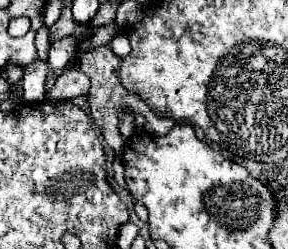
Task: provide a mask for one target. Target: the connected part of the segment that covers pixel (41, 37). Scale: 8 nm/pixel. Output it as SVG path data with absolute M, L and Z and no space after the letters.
M43 26L37 33L35 37L35 45L38 50L38 56L40 60L48 60L48 51L50 48L50 43L48 40L49 28Z

